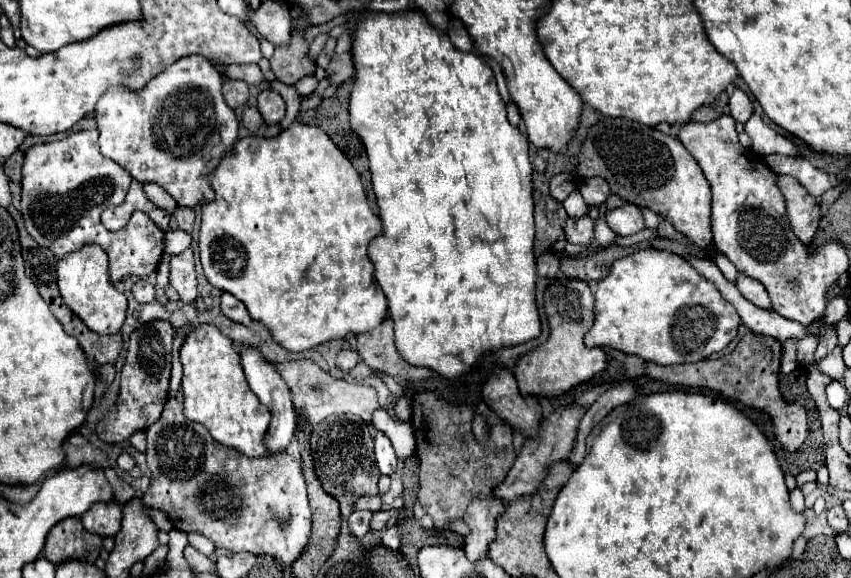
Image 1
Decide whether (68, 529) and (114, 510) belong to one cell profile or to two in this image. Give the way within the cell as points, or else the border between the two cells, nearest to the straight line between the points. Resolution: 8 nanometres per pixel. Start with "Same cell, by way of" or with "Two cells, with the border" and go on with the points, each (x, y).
Two cells, with the border (81, 517), (82, 523), (84, 524), (86, 531), (89, 531), (90, 533), (96, 535), (100, 535), (100, 537), (103, 538)

